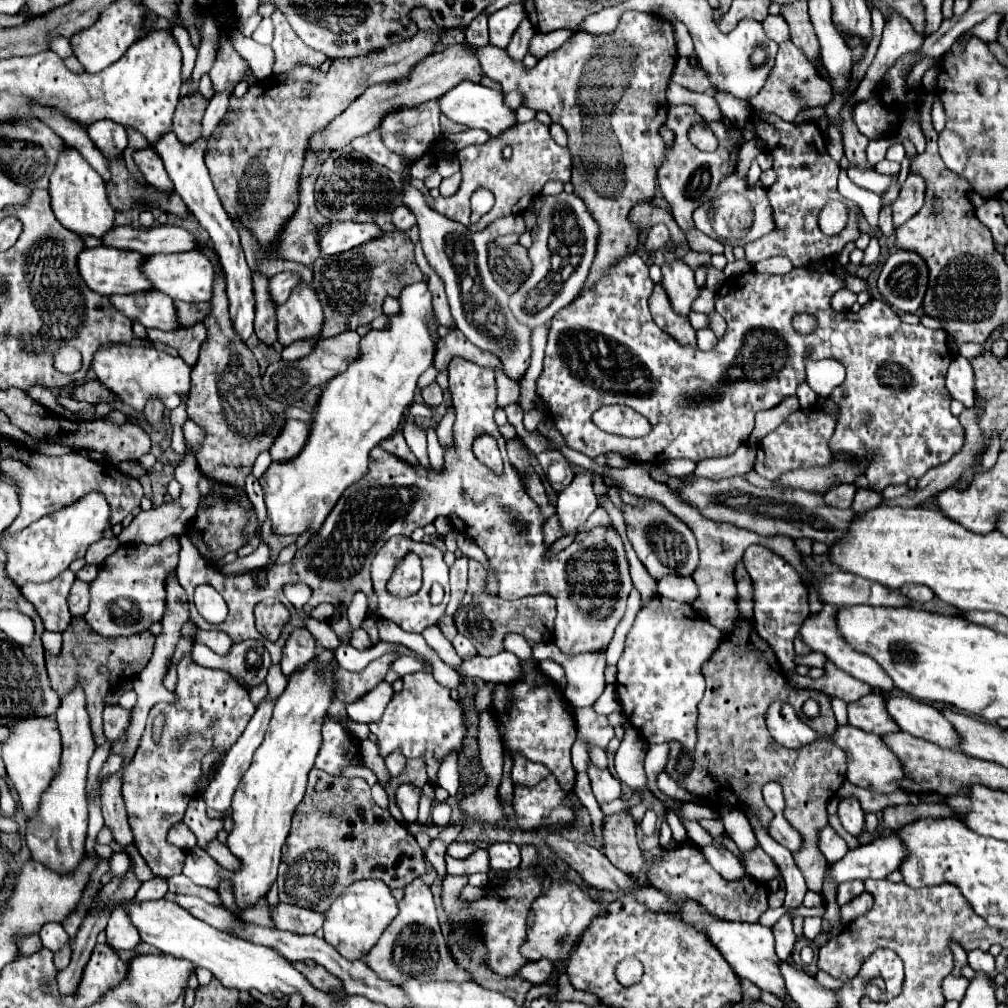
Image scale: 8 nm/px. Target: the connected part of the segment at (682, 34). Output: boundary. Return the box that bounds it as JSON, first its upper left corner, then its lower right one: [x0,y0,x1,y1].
[673,22,693,56]

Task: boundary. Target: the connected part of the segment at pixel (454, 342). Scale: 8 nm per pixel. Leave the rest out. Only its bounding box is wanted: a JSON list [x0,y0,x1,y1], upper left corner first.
[435,330,501,370]

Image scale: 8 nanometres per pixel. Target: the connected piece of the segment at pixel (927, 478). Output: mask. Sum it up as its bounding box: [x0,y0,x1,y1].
[881,408,983,508]

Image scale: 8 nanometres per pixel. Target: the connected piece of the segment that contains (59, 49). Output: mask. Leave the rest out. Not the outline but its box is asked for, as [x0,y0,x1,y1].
[51,38,73,58]

